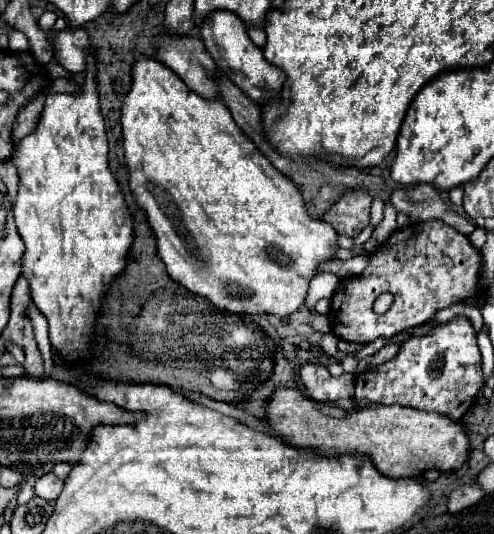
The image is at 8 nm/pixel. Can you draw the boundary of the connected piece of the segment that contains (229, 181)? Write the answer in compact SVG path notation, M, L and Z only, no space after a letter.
M139 56L137 62L131 66L131 90L123 100L123 108L121 108L121 126L123 126L123 150L125 150L125 162L127 162L127 170L129 170L129 188L137 200L137 206L145 212L147 222L155 234L157 240L157 254L163 260L167 274L179 282L181 286L185 286L187 290L191 290L193 294L205 296L207 300L211 300L217 308L229 310L233 314L243 314L243 316L255 316L255 314L267 314L267 316L277 316L277 318L289 318L293 312L297 312L307 298L307 290L309 290L309 282L311 278L315 278L319 274L319 266L327 264L327 262L335 262L335 254L339 250L337 240L339 234L335 232L335 228L325 222L323 218L313 218L307 212L307 204L303 200L301 190L293 184L293 180L289 180L285 174L281 174L267 158L263 152L259 152L255 148L255 144L237 128L237 124L231 118L229 108L223 104L223 100L215 100L215 98L203 98L199 94L195 94L193 90L187 88L187 84L167 66L163 66L161 62L147 58L147 56Z

